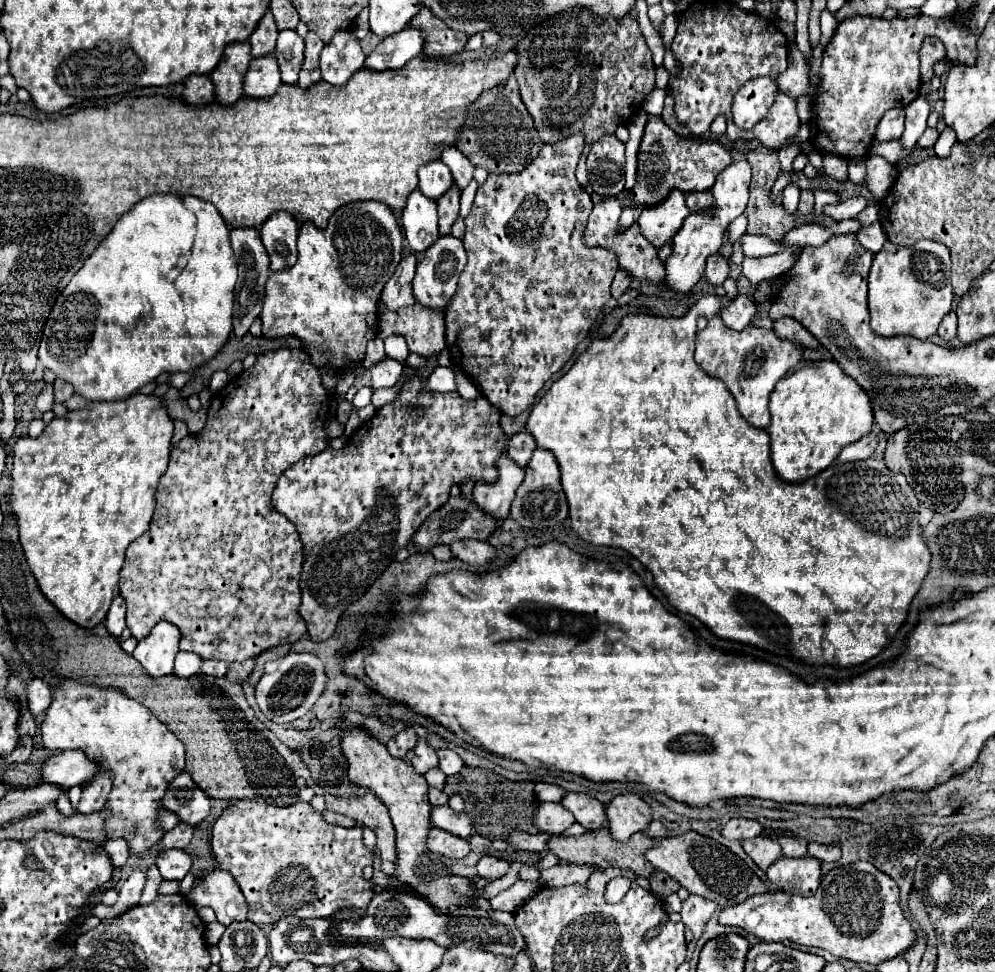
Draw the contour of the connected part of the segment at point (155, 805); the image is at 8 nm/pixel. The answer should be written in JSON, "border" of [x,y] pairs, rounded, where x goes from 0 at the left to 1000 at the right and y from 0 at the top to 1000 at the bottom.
{"border":[[[66,700],[60,708],[52,710],[52,724],[42,743],[42,763],[46,772],[62,774],[62,772],[82,772],[88,780],[98,784],[101,792],[85,805],[94,801],[98,796],[107,794],[113,802],[113,813],[105,831],[109,833],[107,842],[107,864],[125,862],[129,866],[129,874],[133,881],[145,879],[151,870],[155,870],[163,860],[165,854],[161,852],[161,831],[163,821],[177,796],[185,794],[187,780],[185,780],[185,765],[157,739],[149,728],[133,718],[127,718],[121,710],[111,708],[96,708],[86,706],[76,700]]]}

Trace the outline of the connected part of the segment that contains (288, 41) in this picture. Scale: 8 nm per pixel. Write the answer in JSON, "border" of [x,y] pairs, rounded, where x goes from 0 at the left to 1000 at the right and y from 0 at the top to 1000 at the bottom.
{"border":[[[285,31],[279,35],[275,58],[283,74],[283,84],[297,86],[306,64],[306,41],[297,35],[297,31]]]}

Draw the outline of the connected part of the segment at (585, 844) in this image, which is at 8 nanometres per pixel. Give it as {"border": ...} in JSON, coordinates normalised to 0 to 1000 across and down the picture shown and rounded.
{"border":[[[605,850],[603,854],[587,856],[585,860],[555,860],[555,864],[551,868],[553,868],[553,877],[557,877],[563,885],[569,885],[575,889],[595,889],[595,891],[603,891],[603,893],[621,891],[621,893],[631,893],[639,901],[647,901],[647,903],[653,903],[659,897],[659,893],[655,893],[655,889],[647,883],[647,877],[655,868],[659,868],[659,864],[649,860],[647,856],[637,858],[631,866],[621,866],[615,862],[613,854],[609,850]]]}

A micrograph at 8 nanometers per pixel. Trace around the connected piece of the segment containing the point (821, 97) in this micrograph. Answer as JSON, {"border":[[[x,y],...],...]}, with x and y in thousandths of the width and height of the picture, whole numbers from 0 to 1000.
{"border":[[[975,8],[959,12],[953,19],[935,19],[935,16],[917,16],[917,19],[876,19],[876,16],[858,16],[842,25],[840,35],[832,43],[826,56],[824,68],[824,86],[822,99],[816,101],[816,123],[814,123],[814,150],[824,158],[840,158],[852,165],[872,163],[874,148],[878,146],[880,130],[890,113],[901,109],[913,109],[925,97],[925,47],[929,39],[941,37],[951,45],[953,60],[965,66],[981,66],[983,37],[975,31],[977,12]]]}

